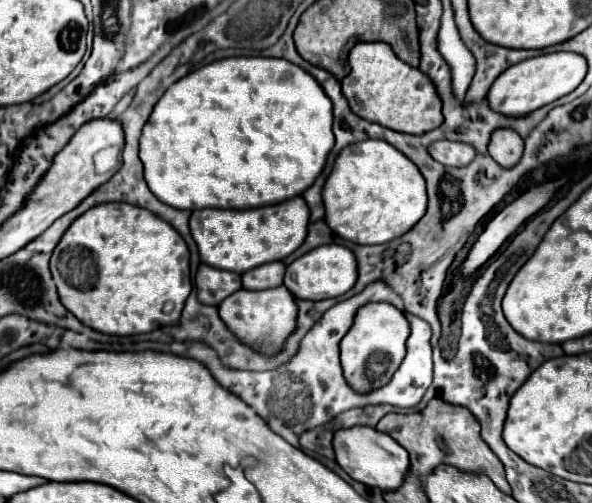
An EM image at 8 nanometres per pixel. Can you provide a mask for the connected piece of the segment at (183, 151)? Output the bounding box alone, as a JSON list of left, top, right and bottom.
[139,57,335,209]

